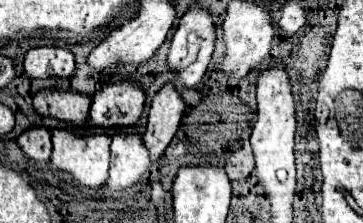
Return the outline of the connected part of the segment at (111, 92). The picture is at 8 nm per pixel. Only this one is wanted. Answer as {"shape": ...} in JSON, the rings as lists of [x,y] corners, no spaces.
{"shape":[[[134,81],[102,85],[92,97],[90,121],[104,129],[132,127],[144,109],[144,89]]]}

